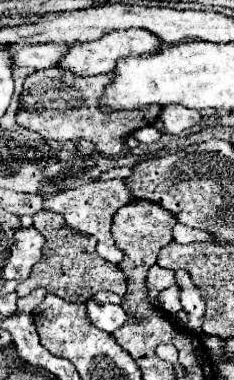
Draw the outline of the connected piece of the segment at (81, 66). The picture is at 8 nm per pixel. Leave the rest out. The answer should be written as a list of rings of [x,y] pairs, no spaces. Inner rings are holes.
[[[131,28],[125,32],[111,32],[105,34],[103,38],[95,40],[95,42],[87,42],[87,44],[73,44],[73,48],[63,56],[63,60],[59,62],[61,68],[71,70],[79,76],[95,76],[95,74],[111,74],[117,68],[117,62],[121,58],[127,58],[127,54],[157,54],[157,50],[163,50],[165,44],[155,36],[149,34],[149,30],[141,30],[141,28]]]

